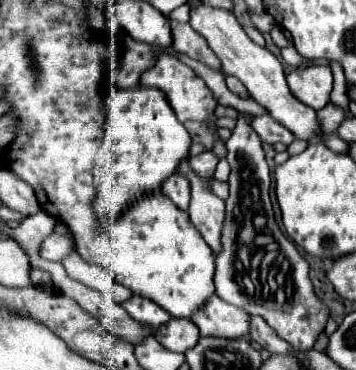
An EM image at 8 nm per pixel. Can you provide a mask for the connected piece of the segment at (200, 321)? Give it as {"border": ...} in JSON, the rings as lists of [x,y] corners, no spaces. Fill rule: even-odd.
{"border":[[[213,295],[207,301],[207,305],[203,309],[199,309],[191,319],[201,329],[201,337],[223,337],[223,339],[251,341],[249,313],[221,301],[217,295]]]}

